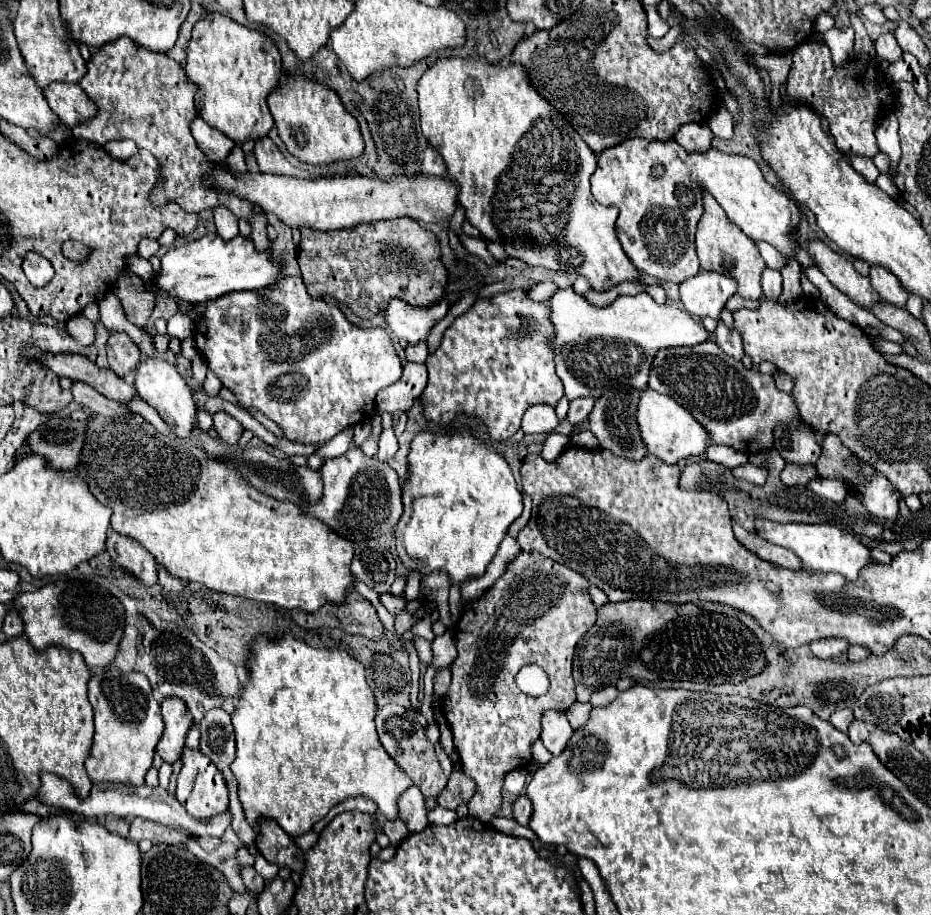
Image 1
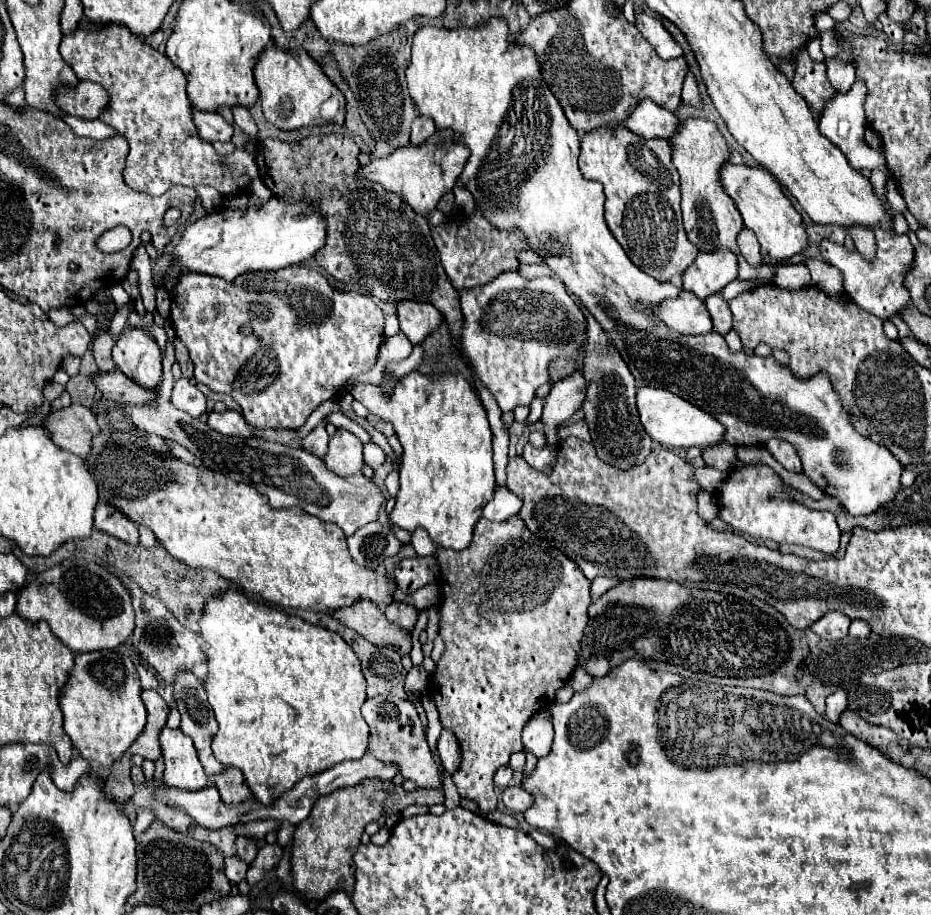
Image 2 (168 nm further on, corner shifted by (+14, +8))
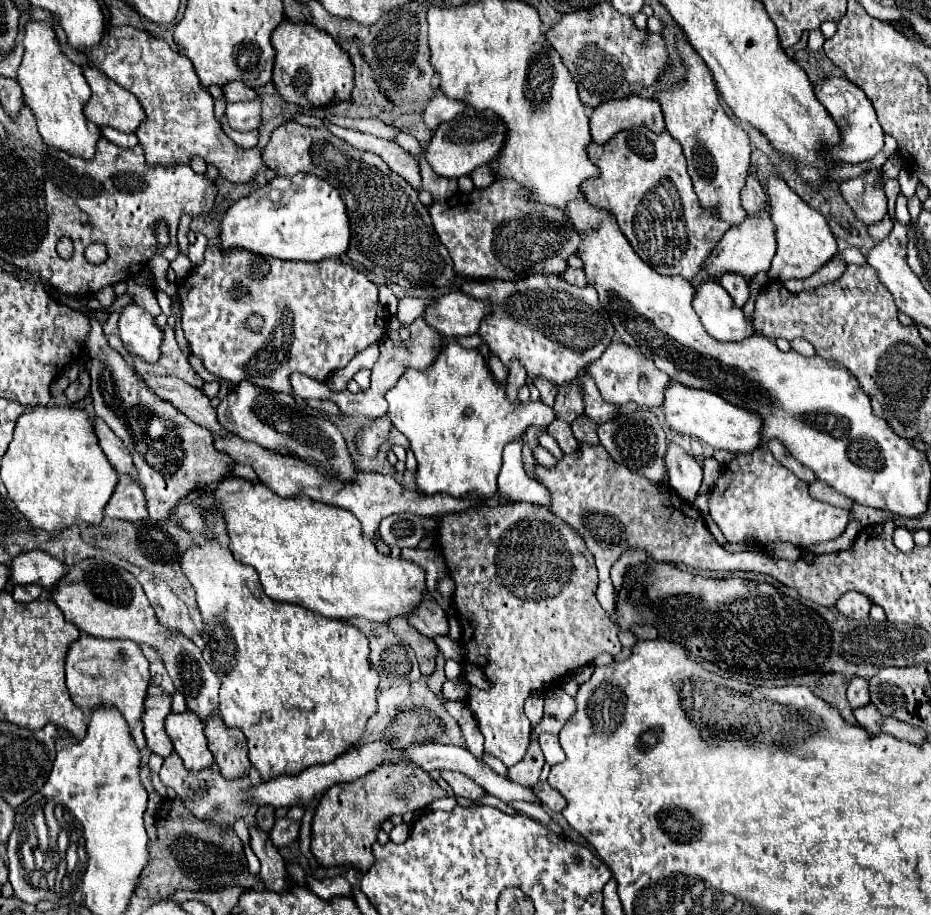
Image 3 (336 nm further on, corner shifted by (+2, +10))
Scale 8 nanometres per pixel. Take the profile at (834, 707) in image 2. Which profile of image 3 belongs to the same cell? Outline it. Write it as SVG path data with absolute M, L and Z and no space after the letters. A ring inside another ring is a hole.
M853 678L849 688L847 688L847 700L851 704L851 708L861 708L865 704L869 704L869 686L865 678Z

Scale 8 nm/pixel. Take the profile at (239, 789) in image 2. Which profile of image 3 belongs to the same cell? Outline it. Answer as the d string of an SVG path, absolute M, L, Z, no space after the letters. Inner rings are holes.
M213 716L205 726L205 736L215 764L227 780L239 780L249 774L251 762L247 758L247 744L239 730L227 730L221 718Z

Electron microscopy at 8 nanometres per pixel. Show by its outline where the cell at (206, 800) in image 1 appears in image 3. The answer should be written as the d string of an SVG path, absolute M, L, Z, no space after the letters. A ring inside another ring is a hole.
M189 710L185 714L171 712L165 720L165 730L189 772L201 772L213 764L213 756L203 734L203 724Z

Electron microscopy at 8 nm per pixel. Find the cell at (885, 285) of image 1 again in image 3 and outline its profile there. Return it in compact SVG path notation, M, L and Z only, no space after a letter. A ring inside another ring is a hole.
M879 170L863 174L859 178L843 180L839 190L847 204L853 208L857 220L865 226L879 224L887 214L887 198L883 192L883 180Z

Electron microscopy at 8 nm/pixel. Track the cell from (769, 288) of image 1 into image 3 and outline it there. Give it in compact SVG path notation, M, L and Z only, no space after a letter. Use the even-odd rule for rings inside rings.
M751 174L747 176L747 184L741 192L741 202L743 202L743 208L749 216L757 214L759 210L765 210L767 208L767 196L763 192L763 186L761 186L761 180L757 178L757 174Z

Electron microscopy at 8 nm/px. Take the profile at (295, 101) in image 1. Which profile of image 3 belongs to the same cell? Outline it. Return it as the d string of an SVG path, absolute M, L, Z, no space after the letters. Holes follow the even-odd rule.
M285 20L275 28L271 44L275 48L273 84L285 102L309 110L329 106L337 92L347 92L347 100L351 100L353 64L329 34L311 24L291 24Z

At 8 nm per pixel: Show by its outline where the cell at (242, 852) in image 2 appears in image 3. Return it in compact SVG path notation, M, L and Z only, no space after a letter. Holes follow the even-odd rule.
M267 806L259 808L259 810L257 810L257 816L255 816L255 818L257 818L257 828L263 830L263 832L269 832L269 830L273 828L273 824L275 824L273 814L275 814L273 808L267 808Z

